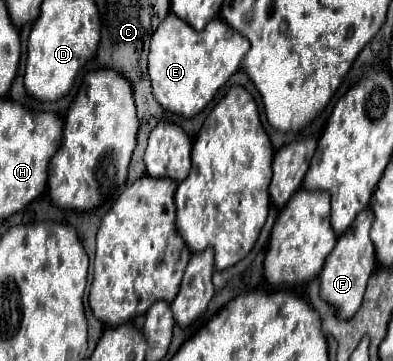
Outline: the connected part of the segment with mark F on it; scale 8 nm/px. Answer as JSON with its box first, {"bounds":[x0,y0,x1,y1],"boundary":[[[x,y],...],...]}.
{"bounds":[319,209,377,319],"boundary":[[[369,209],[361,211],[357,215],[357,219],[351,223],[349,231],[345,231],[345,235],[341,235],[337,239],[337,245],[331,251],[331,255],[325,259],[323,271],[319,275],[319,279],[321,279],[321,299],[325,299],[333,307],[333,311],[339,319],[351,319],[357,313],[357,309],[361,307],[361,301],[363,301],[367,281],[369,281],[373,269],[377,267],[373,241],[369,237],[371,223],[373,223],[373,213]]]}

